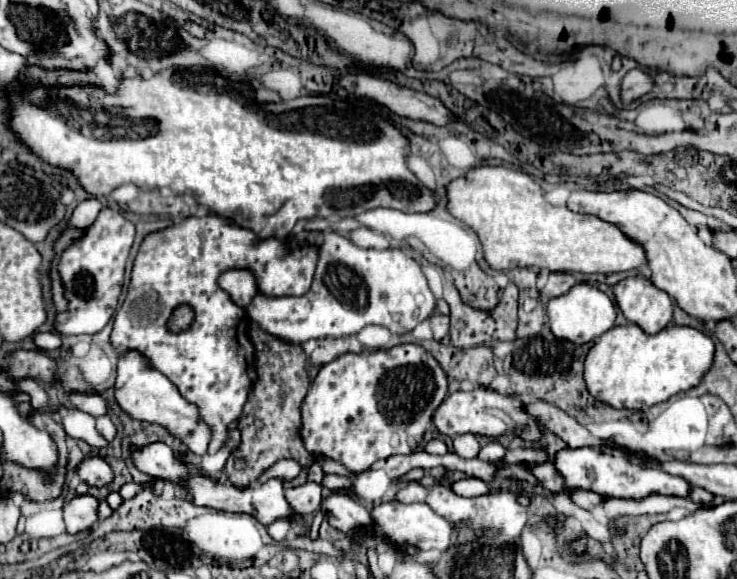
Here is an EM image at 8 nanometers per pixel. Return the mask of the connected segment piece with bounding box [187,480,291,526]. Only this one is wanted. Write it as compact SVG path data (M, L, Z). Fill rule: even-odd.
M267 480L265 484L251 485L247 488L235 488L228 481L215 482L215 484L211 484L211 488L191 488L191 492L187 493L189 502L193 502L195 506L209 506L215 510L225 510L225 512L251 514L265 526L269 526L277 518L291 518L291 508L283 496L283 488L281 488L279 480ZM213 486L215 486L215 492L213 492Z

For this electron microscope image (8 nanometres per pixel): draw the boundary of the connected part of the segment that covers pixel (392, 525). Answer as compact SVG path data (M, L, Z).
M397 500L379 504L373 508L373 518L375 518L375 532L377 538L389 538L389 540L397 540L399 544L413 544L419 550L439 550L445 552L451 546L451 538L455 534L455 526L445 520L443 516L435 514L427 504L423 502L413 502L413 504L403 504Z

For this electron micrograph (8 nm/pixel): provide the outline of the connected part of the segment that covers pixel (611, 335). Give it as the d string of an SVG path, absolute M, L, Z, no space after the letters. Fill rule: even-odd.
M635 324L607 330L587 352L583 380L589 394L613 408L645 410L679 392L695 388L713 362L713 340L687 326L667 326L657 334L645 334Z

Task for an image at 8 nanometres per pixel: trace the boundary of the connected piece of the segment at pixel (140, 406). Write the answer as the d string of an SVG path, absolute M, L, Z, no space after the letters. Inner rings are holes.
M129 350L119 358L117 380L115 380L115 400L131 418L159 424L165 430L169 430L171 436L181 440L193 454L203 456L207 452L207 446L211 440L211 428L207 422L201 420L199 408L187 402L179 394L177 386L171 380L167 380L167 376L149 368L147 358L141 356L137 350Z

